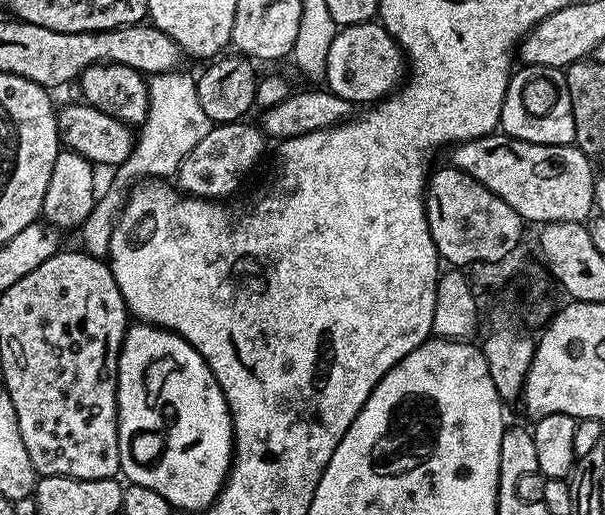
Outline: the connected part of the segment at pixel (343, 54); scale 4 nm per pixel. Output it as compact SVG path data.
M377 20L344 25L339 28L337 35L332 39L332 48L328 50L324 85L345 101L377 103L403 84L407 69L408 62L401 47Z

